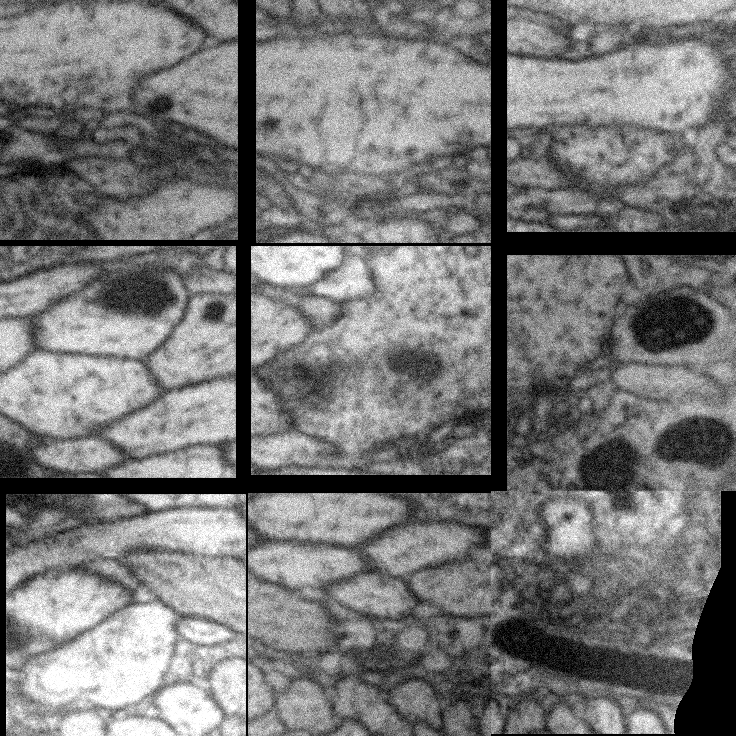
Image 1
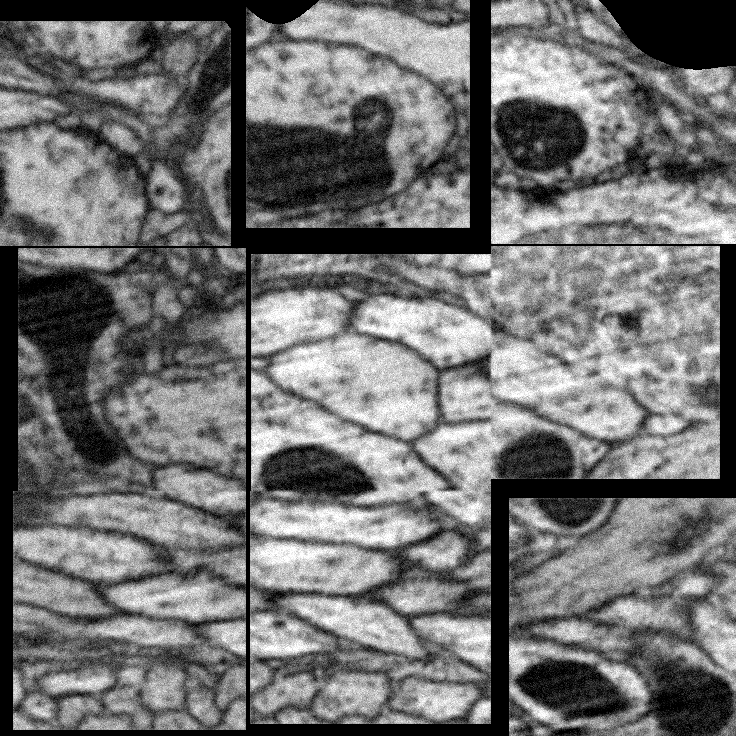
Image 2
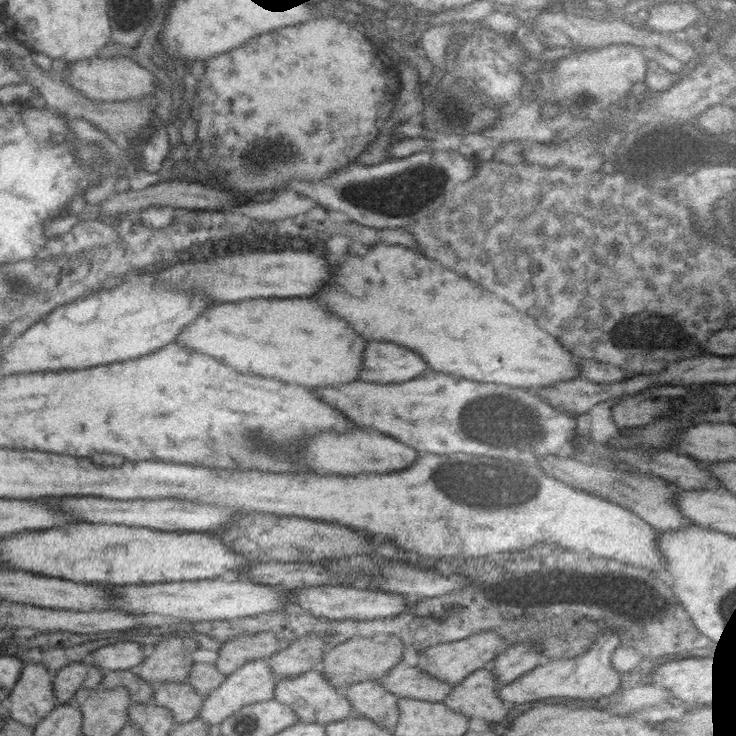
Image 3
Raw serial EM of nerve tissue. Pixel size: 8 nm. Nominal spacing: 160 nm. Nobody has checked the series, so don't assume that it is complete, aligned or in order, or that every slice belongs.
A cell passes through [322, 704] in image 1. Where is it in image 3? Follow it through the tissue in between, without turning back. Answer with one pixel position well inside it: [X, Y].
[360, 660]

